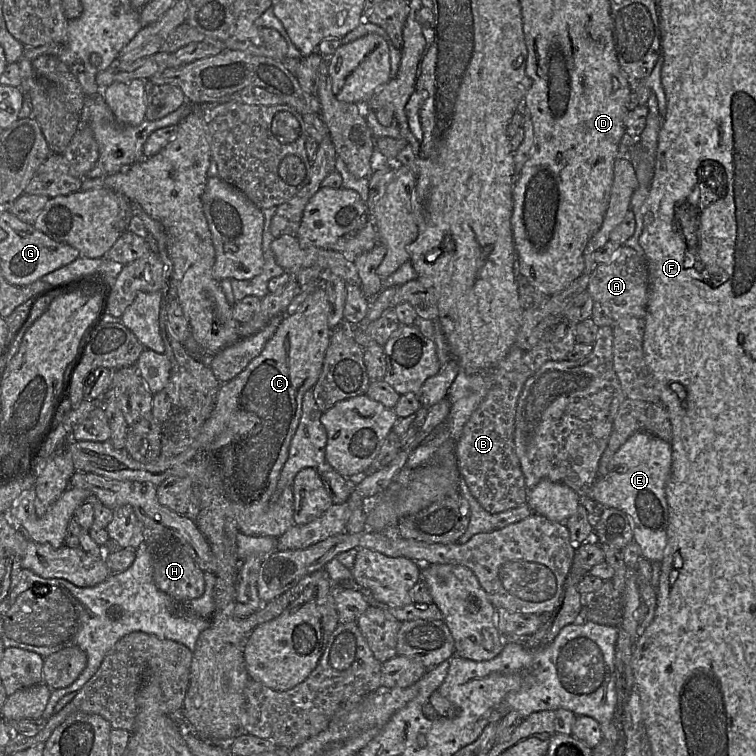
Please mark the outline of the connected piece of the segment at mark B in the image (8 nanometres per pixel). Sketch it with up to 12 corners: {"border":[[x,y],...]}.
{"border":[[549,330],[471,414],[455,446],[489,513],[527,503],[515,415],[551,360]]}

